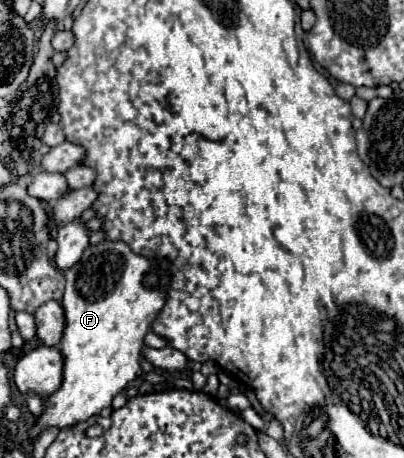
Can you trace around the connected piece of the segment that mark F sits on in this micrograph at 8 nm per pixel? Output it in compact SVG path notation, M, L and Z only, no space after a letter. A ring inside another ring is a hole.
M103 240L95 246L87 246L81 260L73 264L65 272L67 284L63 294L63 308L67 312L67 328L61 340L61 352L63 352L63 384L57 392L53 392L45 402L45 412L37 418L37 424L29 430L31 436L39 436L41 430L47 426L67 428L77 422L83 422L95 414L99 414L103 408L111 406L111 400L115 394L119 394L129 382L133 382L139 376L139 356L143 350L143 340L155 322L155 316L161 312L165 300L167 300L167 288L171 282L171 266L167 258L145 258L141 254L135 254L129 244L123 240ZM157 274L159 284L153 288L147 288L143 284L145 276Z

